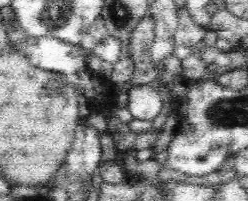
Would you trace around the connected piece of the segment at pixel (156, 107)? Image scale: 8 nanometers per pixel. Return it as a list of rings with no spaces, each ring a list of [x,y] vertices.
[[[147,84],[133,85],[128,91],[127,109],[133,119],[152,122],[160,114],[163,100],[157,89]]]

